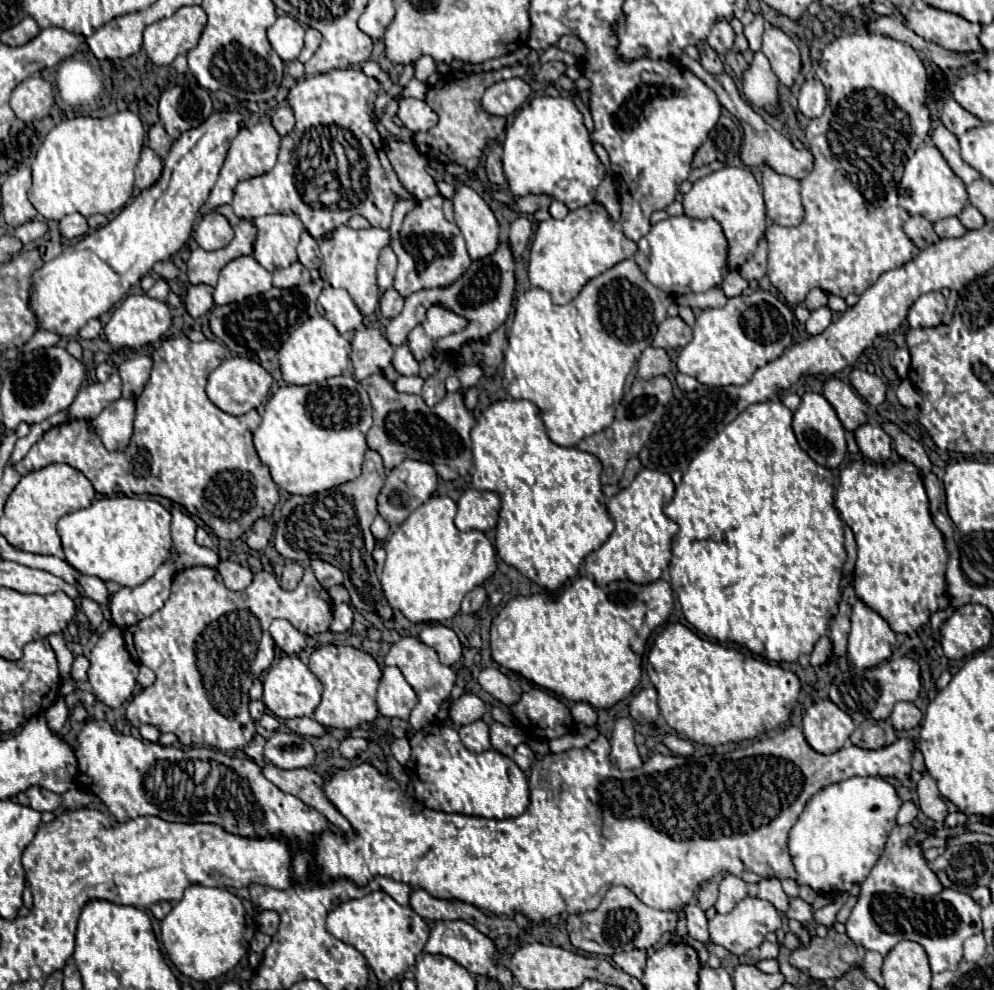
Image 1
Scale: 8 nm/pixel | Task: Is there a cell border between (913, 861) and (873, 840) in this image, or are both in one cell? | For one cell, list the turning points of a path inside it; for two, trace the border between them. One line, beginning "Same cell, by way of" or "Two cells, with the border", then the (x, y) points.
Two cells, with the border (861, 883), (866, 880), (866, 877), (872, 872), (873, 866), (879, 861), (881, 854), (884, 852), (889, 834), (897, 824)

